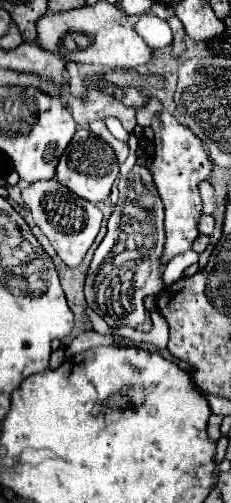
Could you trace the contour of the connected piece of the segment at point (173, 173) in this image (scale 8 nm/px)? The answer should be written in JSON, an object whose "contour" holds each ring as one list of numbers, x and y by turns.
{"contour":[[160,112,152,120,152,130,156,134,156,140,154,140,156,154,154,154,150,172,152,172,154,184,158,188,158,194,164,202,164,210,166,210,166,248,164,248,164,256,162,256,162,264,166,264,172,256,190,250,192,242,198,236,196,224,202,214,198,184,202,180,208,180,212,162,208,158,204,144,196,136,192,136,190,128,180,124,172,114]]}

